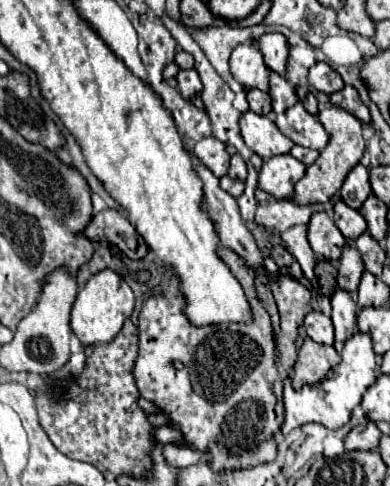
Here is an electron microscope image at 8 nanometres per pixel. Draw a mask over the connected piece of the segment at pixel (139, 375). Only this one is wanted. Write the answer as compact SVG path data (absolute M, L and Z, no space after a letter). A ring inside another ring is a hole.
M220 249L220 257L232 269L236 279L244 285L248 301L254 311L254 321L248 325L232 323L232 325L208 325L204 329L192 329L188 319L184 317L184 301L180 301L180 291L176 289L176 279L172 279L166 293L152 295L144 301L140 311L140 351L134 367L134 379L138 391L144 399L160 405L164 413L170 415L172 427L180 429L194 449L204 449L208 453L206 461L212 463L212 469L240 469L248 465L258 465L260 461L272 461L276 457L276 441L274 433L280 431L282 425L282 381L290 377L292 365L296 361L296 335L300 321L312 311L310 291L300 285L296 279L280 277L268 279L272 281L272 293L276 293L276 305L280 309L280 333L278 341L272 339L272 323L268 321L268 313L264 313L260 301L256 301L256 293L252 293L252 277L244 273L244 265L240 265L240 257L236 253L228 253L228 249ZM274 347L280 349L280 359L274 357ZM172 361L178 361L182 367L172 367Z

